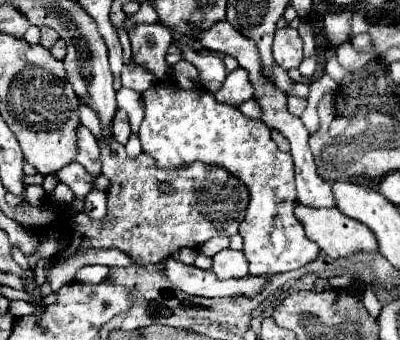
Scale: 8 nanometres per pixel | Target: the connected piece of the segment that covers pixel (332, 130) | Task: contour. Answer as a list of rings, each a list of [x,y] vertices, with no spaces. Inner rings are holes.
[[[335,116],[333,122],[331,122],[331,126],[329,126],[329,134],[331,136],[339,136],[339,134],[345,132],[347,126],[349,126],[349,118],[347,116]]]

